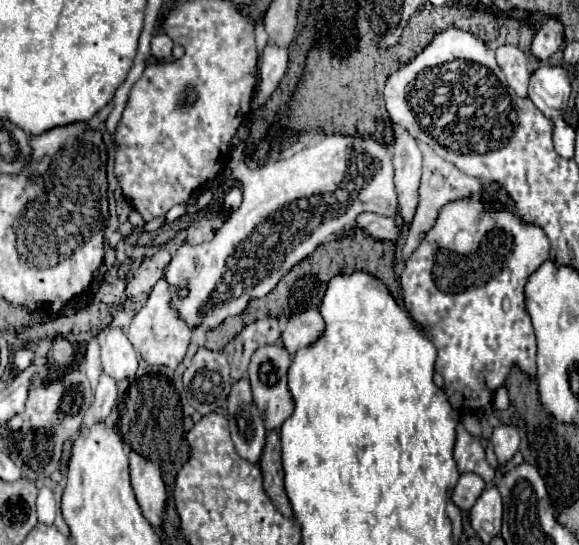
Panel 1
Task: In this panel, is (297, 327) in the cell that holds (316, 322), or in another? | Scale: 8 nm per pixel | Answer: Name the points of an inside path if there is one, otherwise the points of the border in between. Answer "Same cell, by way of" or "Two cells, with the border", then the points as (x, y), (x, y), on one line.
Same cell, by way of (308, 331)

